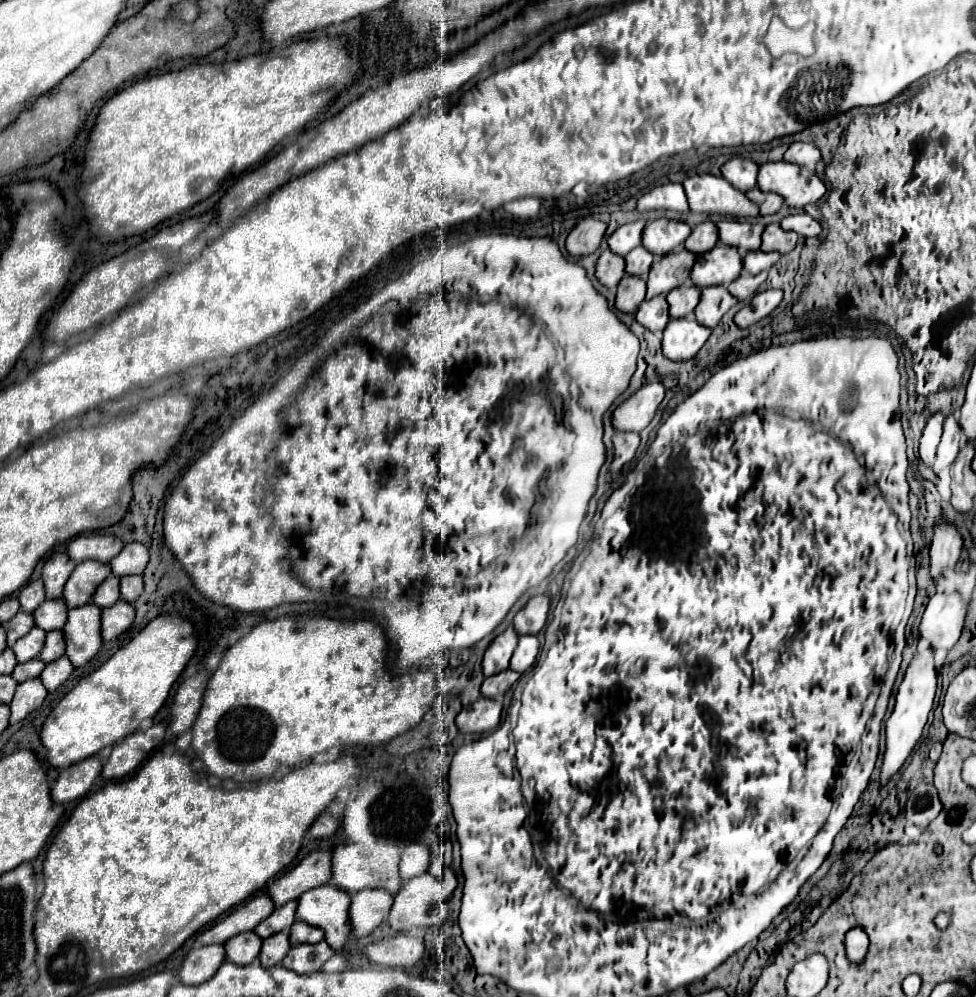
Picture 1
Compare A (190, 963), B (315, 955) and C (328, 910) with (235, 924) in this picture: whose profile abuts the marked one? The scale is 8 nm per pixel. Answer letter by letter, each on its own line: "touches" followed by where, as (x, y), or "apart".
A: touches (210, 944)
B: apart
C: apart

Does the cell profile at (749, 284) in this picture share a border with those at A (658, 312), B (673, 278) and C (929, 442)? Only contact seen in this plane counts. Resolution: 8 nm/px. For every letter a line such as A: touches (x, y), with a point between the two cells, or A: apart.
A: apart
B: apart
C: apart

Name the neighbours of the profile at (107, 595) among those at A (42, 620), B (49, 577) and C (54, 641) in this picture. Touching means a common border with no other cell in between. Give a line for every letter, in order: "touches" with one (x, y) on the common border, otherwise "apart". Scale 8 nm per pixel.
A: apart
B: apart
C: apart

